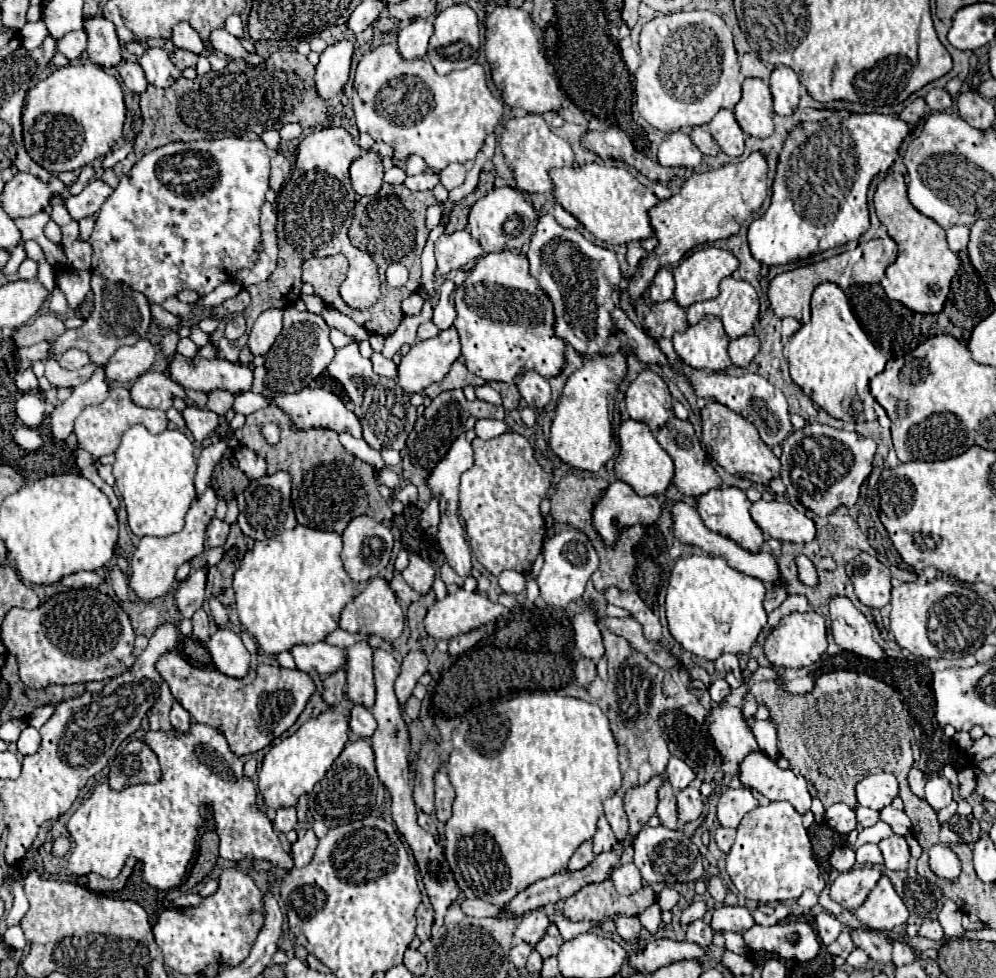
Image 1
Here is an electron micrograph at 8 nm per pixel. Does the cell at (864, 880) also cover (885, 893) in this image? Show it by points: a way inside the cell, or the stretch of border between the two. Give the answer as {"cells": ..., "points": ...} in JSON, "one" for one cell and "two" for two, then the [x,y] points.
{"cells":"two","points":[[853,911],[860,908],[865,903],[865,900],[868,900],[868,895],[873,891],[873,888],[876,888],[877,882],[879,882],[882,875]]}

